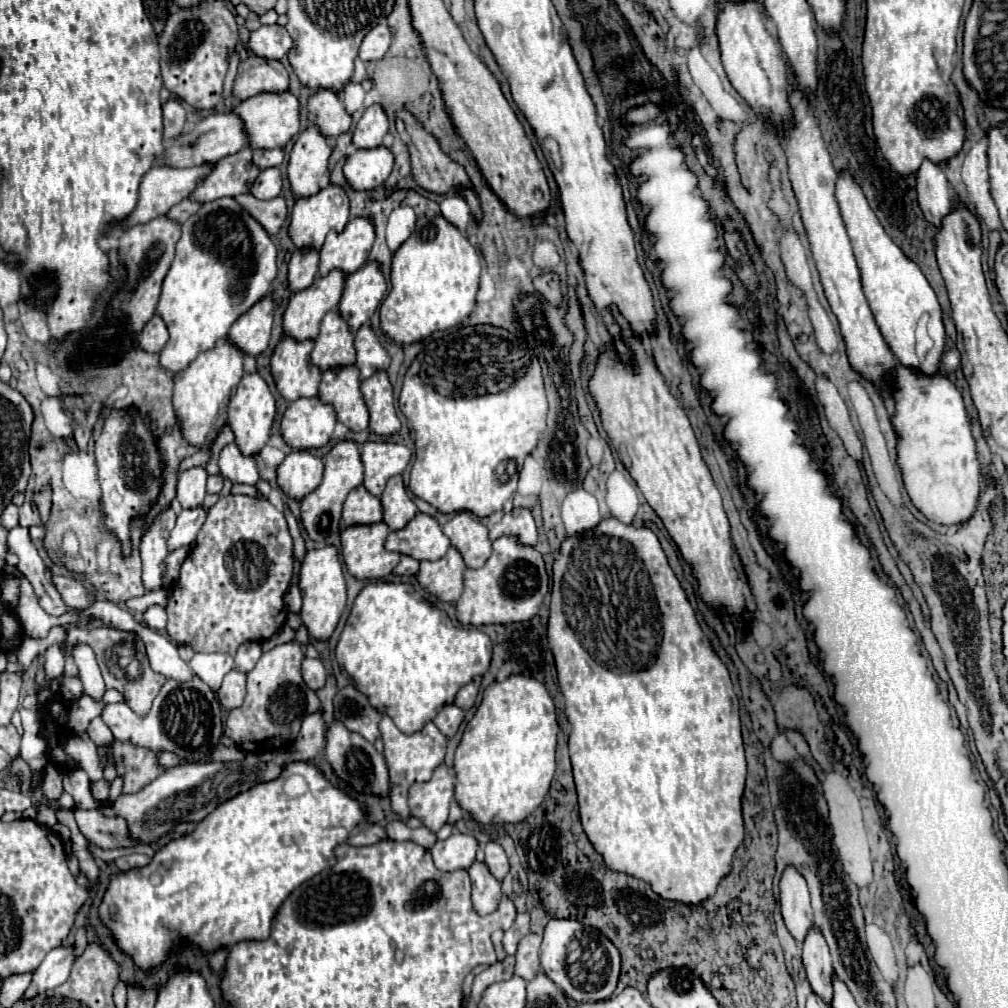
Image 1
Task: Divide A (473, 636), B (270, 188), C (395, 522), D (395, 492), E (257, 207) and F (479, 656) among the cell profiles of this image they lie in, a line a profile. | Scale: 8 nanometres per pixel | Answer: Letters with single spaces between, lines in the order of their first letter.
A F
B
C D
E

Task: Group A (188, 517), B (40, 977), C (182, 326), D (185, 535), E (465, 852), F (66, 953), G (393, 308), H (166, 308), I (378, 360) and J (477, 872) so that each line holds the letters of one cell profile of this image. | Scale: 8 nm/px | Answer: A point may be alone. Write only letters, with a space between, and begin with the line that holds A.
A D
B F
C H
E
G
I
J

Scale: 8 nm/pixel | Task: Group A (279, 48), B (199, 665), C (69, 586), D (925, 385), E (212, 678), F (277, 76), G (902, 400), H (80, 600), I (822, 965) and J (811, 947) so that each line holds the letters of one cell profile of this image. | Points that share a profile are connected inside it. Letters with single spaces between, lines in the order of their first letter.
A
B E
C H
D G
F
I J

